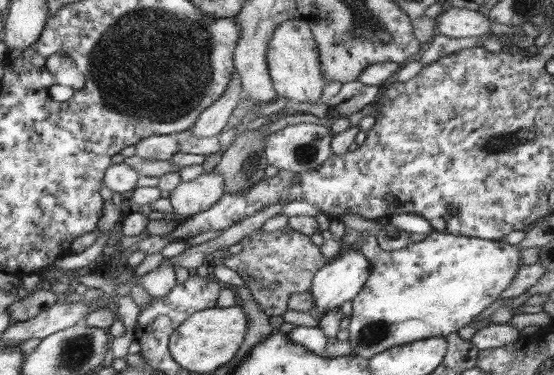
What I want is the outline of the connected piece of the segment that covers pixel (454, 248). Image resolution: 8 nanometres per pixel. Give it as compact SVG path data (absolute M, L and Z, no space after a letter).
M435 230L422 241L411 241L401 250L391 252L379 247L375 236L371 234L364 238L359 249L370 262L370 275L363 289L351 302L348 340L355 347L353 355L368 359L392 346L406 345L424 338L446 337L459 328L473 325L473 318L477 318L500 298L523 265L520 245Z

